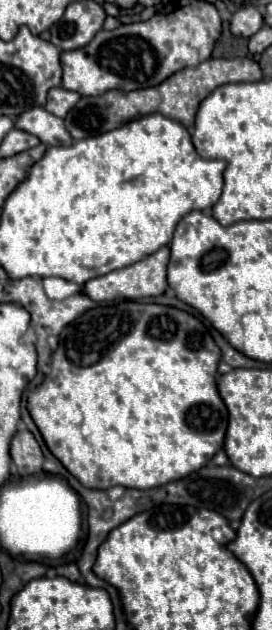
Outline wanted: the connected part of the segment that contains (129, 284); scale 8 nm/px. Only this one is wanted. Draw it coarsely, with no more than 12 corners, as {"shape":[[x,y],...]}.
{"shape":[[170,249],[90,279],[94,301],[144,299],[168,289]]}

